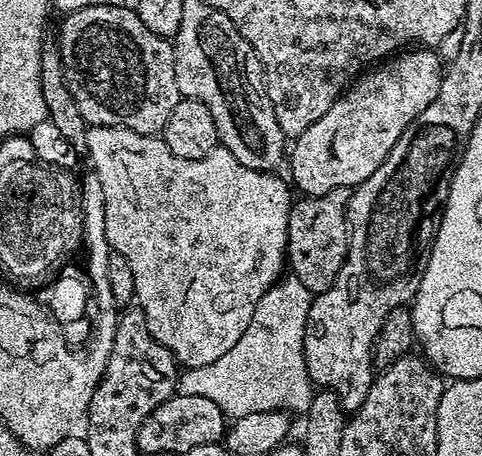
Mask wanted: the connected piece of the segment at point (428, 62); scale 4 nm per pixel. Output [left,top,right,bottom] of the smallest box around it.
[290,46,445,196]

